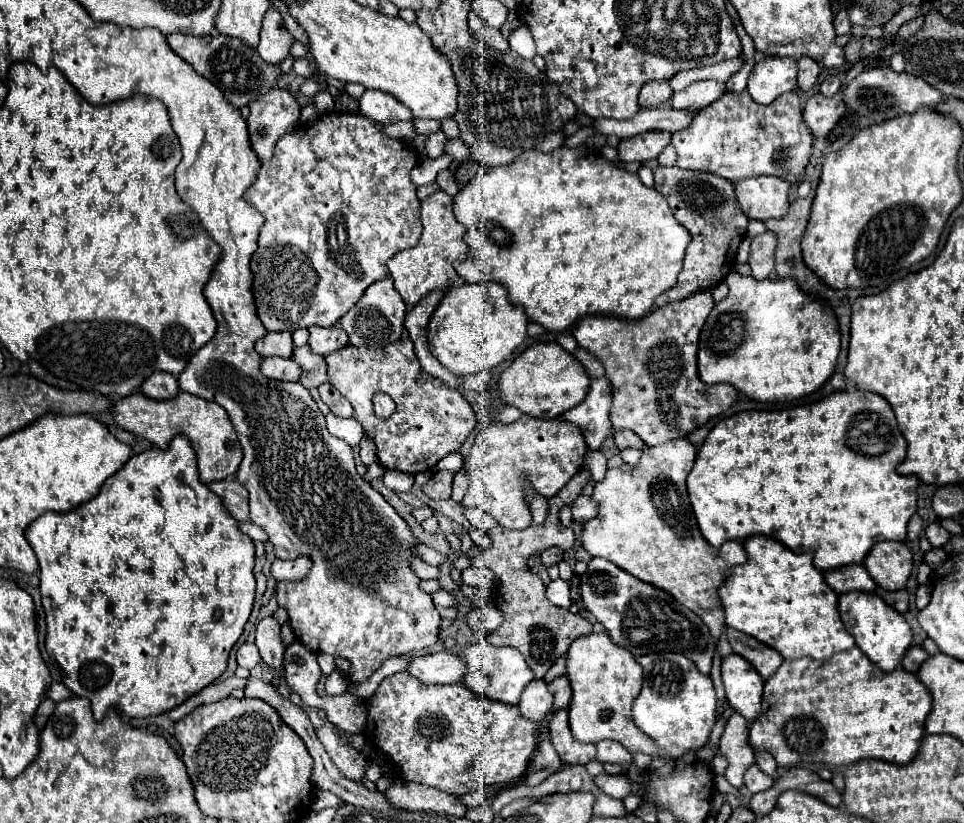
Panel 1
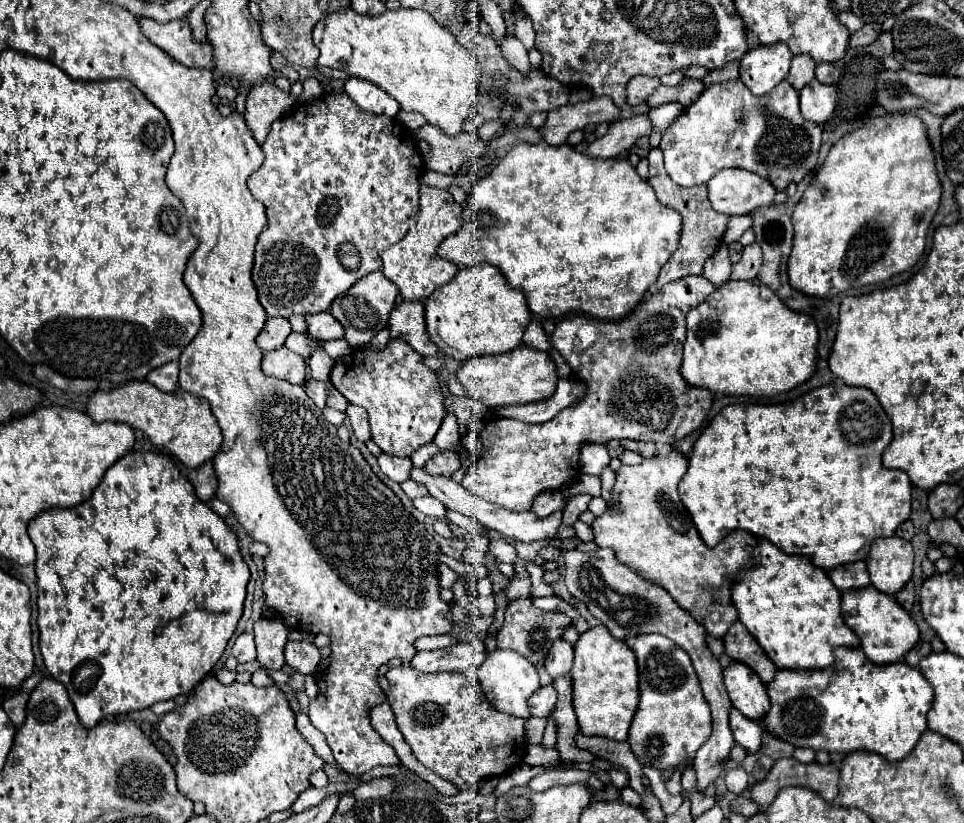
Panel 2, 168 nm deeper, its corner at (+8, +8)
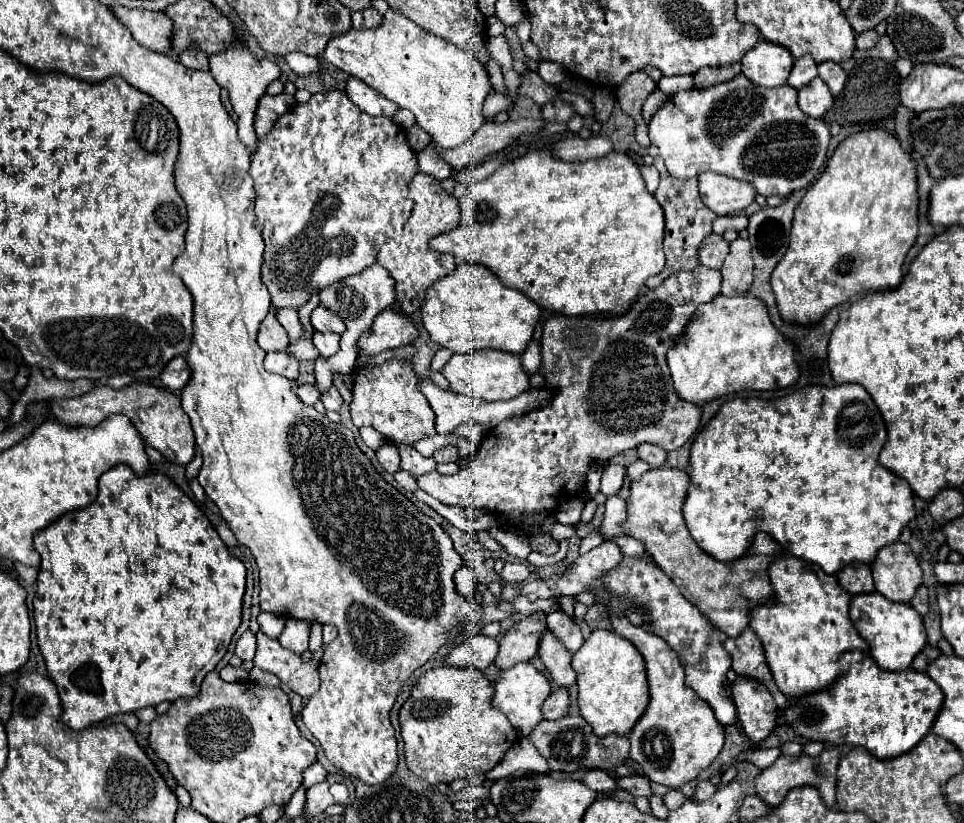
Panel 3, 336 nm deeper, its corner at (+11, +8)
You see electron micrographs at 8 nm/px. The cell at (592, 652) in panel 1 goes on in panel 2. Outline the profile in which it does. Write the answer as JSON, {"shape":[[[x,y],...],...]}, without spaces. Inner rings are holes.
{"shape":[[[604,625],[584,631],[574,645],[574,665],[570,671],[574,687],[574,713],[580,733],[627,741],[628,731],[638,707],[638,667],[634,651],[614,639]]]}

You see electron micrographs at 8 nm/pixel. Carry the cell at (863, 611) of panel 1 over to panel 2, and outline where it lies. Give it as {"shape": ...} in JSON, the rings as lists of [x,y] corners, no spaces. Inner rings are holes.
{"shape":[[[872,585],[866,589],[850,589],[850,593],[842,593],[842,615],[846,625],[860,637],[860,647],[866,657],[870,657],[870,661],[876,665],[902,661],[920,637],[914,619],[896,603],[896,599],[880,593]]]}

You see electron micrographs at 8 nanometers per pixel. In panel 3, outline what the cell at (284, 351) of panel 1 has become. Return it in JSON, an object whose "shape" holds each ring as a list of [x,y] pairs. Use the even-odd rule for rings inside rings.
{"shape":[[[269,313],[269,315],[263,319],[261,329],[259,329],[259,347],[269,353],[269,351],[285,351],[287,345],[289,345],[287,331],[285,331],[283,325],[277,321],[277,317]]]}

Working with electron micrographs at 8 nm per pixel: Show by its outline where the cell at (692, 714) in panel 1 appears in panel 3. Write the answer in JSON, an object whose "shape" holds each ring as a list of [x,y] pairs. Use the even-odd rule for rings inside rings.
{"shape":[[[623,611],[607,613],[613,631],[629,639],[645,657],[651,689],[647,713],[643,715],[641,721],[637,721],[637,725],[629,733],[631,759],[645,771],[649,781],[667,785],[671,789],[679,789],[685,783],[697,779],[699,773],[705,771],[721,753],[725,743],[725,727],[719,725],[719,721],[715,721],[711,705],[707,705],[707,701],[703,701],[693,689],[683,685],[685,671],[675,651],[645,627],[635,627],[629,623],[625,615],[617,613]]]}

